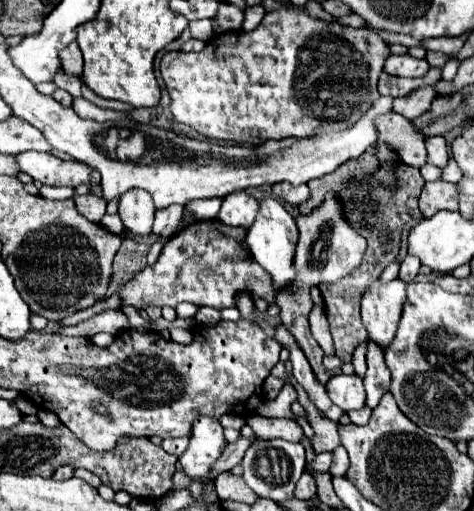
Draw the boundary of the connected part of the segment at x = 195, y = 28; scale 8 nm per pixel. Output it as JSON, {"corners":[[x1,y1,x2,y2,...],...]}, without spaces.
{"corners":[[194,21,190,23,190,33,194,39,202,39,208,41,214,33,212,33,212,21]]}

